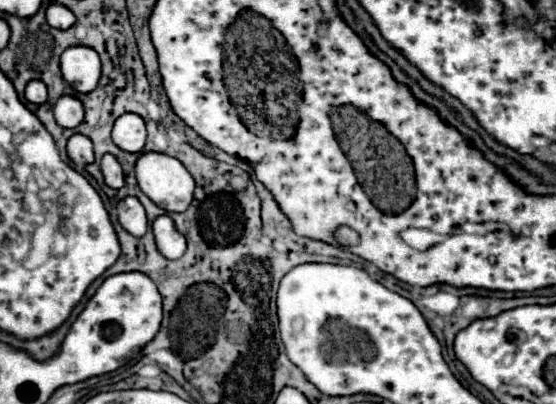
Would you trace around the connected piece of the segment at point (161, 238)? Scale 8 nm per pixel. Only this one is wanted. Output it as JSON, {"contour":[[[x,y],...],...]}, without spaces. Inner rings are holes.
{"contour":[[[166,214],[158,216],[152,224],[152,230],[154,230],[156,246],[166,258],[176,260],[186,252],[186,238],[184,238],[184,234],[180,234],[176,230],[170,216],[166,216]]]}

